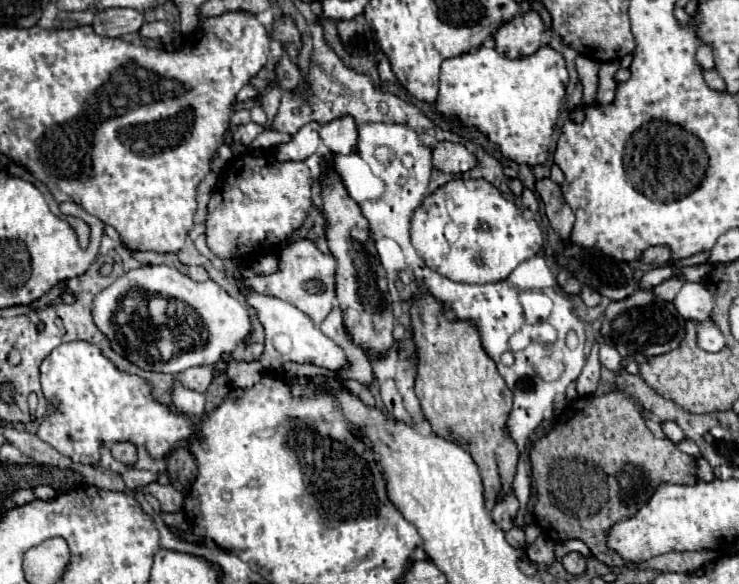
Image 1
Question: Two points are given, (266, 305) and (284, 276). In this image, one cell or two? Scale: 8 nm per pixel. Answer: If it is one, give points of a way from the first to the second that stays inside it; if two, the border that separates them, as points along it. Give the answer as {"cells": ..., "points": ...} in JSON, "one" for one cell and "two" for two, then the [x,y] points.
{"cells":"two","points":[[239,286],[262,296],[273,296],[274,298],[289,302],[296,306],[298,310],[305,312],[306,316],[309,316],[314,324],[319,325]]}

